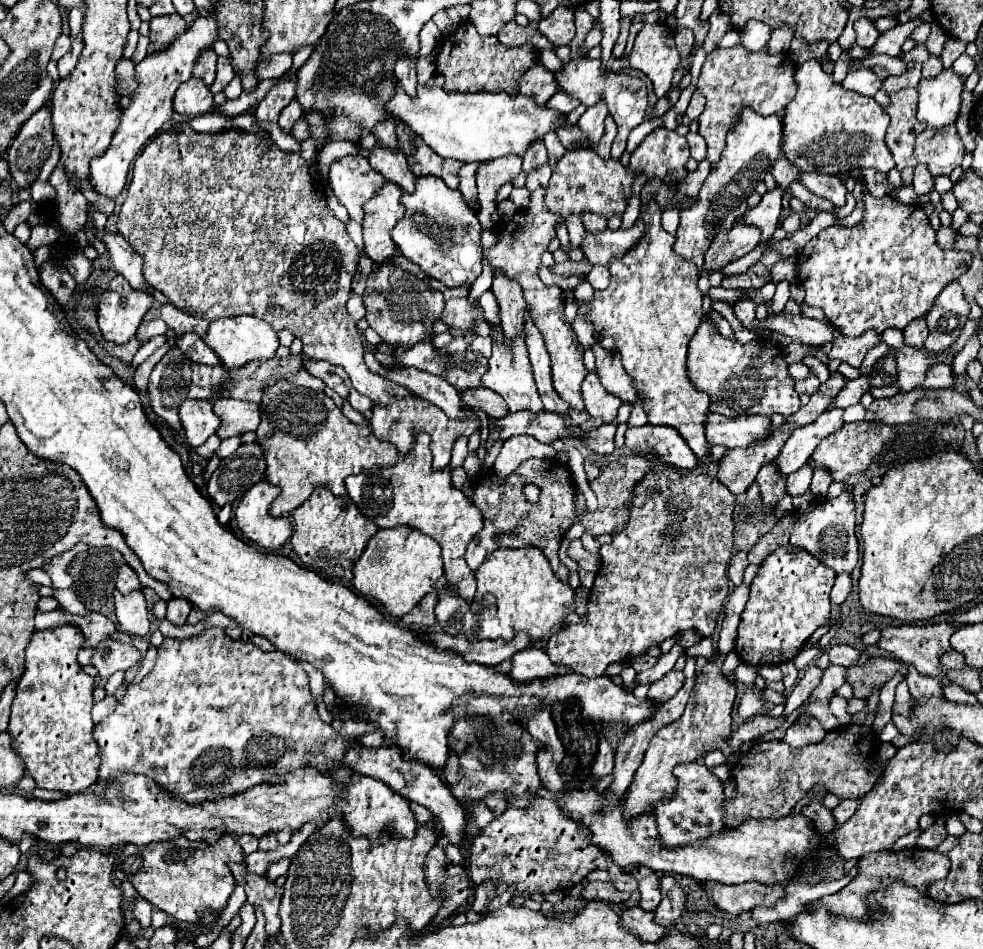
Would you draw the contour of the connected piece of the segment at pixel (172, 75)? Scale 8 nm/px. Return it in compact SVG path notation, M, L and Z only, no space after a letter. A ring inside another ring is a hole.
M210 13L208 17L198 17L186 33L176 37L176 41L168 47L168 51L148 55L142 63L136 65L138 89L132 93L130 105L122 111L120 125L112 137L110 147L104 151L104 155L90 161L90 183L98 195L114 199L116 195L122 193L130 163L144 149L144 145L160 133L164 123L170 121L174 113L172 99L176 95L176 89L180 87L180 83L192 77L192 69L194 69L196 57L200 55L200 49L212 47L214 39L218 39L218 29L216 29L216 17Z

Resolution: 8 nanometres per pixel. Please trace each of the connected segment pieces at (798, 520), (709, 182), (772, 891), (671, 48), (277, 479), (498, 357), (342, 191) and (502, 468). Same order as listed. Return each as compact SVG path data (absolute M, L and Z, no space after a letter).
M844 491L844 497L836 499L822 499L810 505L810 509L804 511L790 511L786 517L782 517L770 533L760 537L760 541L748 551L748 561L754 565L762 565L764 559L776 551L782 545L792 545L808 551L816 559L820 559L824 565L832 567L838 575L840 573L852 573L852 569L858 563L858 539L854 535L856 527L856 513L854 513L854 499L850 491Z
M742 109L738 125L734 127L732 133L728 133L720 161L712 165L710 175L700 187L700 193L694 197L696 203L680 209L680 225L676 231L676 245L674 245L674 251L678 255L692 261L696 267L704 263L704 243L708 249L712 239L720 231L728 231L736 223L736 219L744 215L744 211L748 209L746 199L756 189L756 185L764 181L764 175L770 171L772 163L782 153L780 133L782 133L782 121L778 115L762 117L752 109Z
M710 881L702 887L710 895L710 903L716 905L718 911L730 915L748 913L756 905L774 905L778 897L784 897L782 885L762 885L756 881L738 885L720 885L716 881Z
M646 23L638 33L628 57L630 65L652 81L658 99L664 97L672 87L672 77L680 63L674 35L668 29L670 27L666 27L664 23Z
M276 381L274 385L264 387L262 401L258 403L258 407L260 407L262 421L256 429L256 443L264 451L266 481L280 487L280 495L274 499L272 509L270 509L270 513L274 517L290 513L298 505L302 505L306 501L306 497L312 493L312 487L316 487L316 483L328 487L334 495L346 495L344 479L348 475L358 475L374 465L394 465L398 461L398 449L392 443L376 439L372 435L370 427L360 427L360 425L354 425L352 421L348 421L342 415L340 407L336 407L334 401L322 391L298 387L290 381Z
M516 341L514 349L508 349L506 345L494 345L492 357L488 361L488 373L482 377L482 385L500 393L506 399L512 413L514 411L530 411L530 413L544 411L544 405L536 393L536 383L532 381L532 367L528 361L526 345L520 341Z
M346 155L344 159L332 163L330 185L338 201L348 209L350 219L360 223L364 219L364 201L376 195L376 189L384 185L384 177L380 177L380 173L372 173L366 157Z
M528 435L510 437L508 441L504 441L504 447L502 447L500 455L496 457L494 471L500 479L504 479L522 461L526 461L530 457L538 457L538 459L548 457L548 459L552 459L552 457L556 457L556 449L552 445L544 445L544 443L540 443L540 441L536 441L534 437L528 437Z

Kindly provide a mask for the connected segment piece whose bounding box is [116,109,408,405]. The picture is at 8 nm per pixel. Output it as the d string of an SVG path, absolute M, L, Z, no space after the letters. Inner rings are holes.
M310 109L308 113L304 113L304 119L308 121L308 131L310 137L306 141L302 141L302 151L292 153L292 151L282 151L278 149L274 143L264 141L260 135L244 131L244 129L228 129L228 131L220 131L220 133L198 133L192 131L190 125L184 121L182 123L182 131L180 133L172 133L172 131L164 131L160 133L156 139L152 139L150 145L146 145L146 149L140 153L140 157L134 163L134 175L132 175L132 183L128 187L128 197L122 203L120 209L120 217L118 217L118 231L128 239L128 243L132 245L134 251L138 251L138 255L142 255L144 259L144 279L150 281L158 291L162 291L168 301L172 305L176 305L178 309L196 315L196 317L206 317L208 321L216 321L220 317L232 317L232 315L254 315L256 319L264 319L266 323L272 325L274 331L280 329L288 329L294 337L298 337L304 343L304 355L312 357L312 359L324 359L324 361L332 361L334 365L340 365L350 381L352 387L370 397L374 403L378 405L388 405L394 399L406 397L408 389L380 377L374 373L368 373L368 367L364 365L364 343L362 343L362 333L356 329L354 319L348 315L346 311L346 301L352 293L352 277L356 273L358 267L358 259L360 253L354 245L354 241L350 239L350 235L346 233L346 225L342 221L338 221L334 217L334 213L330 211L330 207L326 205L326 197L324 197L324 187L316 169L318 163L318 153L324 147L324 143L328 141L328 125L326 125L326 117L314 109Z

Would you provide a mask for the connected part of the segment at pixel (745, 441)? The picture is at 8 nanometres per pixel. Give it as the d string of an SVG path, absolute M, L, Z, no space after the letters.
M718 413L706 415L706 441L710 445L722 445L726 449L748 447L758 439L770 435L770 419L752 415L752 417L724 417Z

